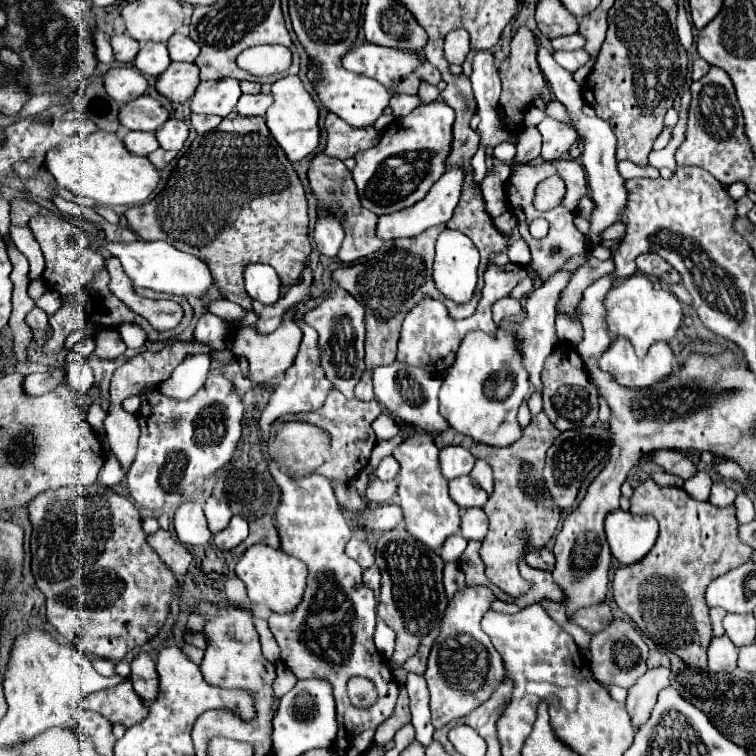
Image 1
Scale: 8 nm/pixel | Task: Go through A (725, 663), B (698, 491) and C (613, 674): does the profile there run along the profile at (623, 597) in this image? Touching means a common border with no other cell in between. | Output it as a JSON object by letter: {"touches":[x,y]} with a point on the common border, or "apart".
{"A":{"touches":[707,653]},"B":{"touches":[693,497]},"C":{"touches":[639,629]}}

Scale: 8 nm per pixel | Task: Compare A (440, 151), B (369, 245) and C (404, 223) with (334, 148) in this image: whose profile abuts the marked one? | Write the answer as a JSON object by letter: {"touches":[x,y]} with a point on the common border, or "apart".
{"A":{"touches":[368,148]},"B":{"touches":[332,156]},"C":"apart"}

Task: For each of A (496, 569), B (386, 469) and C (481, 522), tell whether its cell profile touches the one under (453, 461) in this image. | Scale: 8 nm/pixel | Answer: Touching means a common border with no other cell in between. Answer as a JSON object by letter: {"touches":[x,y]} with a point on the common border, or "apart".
{"A":{"touches":[462,447]},"B":"apart","C":"apart"}

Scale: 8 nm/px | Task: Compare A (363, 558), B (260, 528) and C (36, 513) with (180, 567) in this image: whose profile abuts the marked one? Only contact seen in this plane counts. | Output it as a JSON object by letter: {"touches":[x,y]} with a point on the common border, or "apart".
{"A":"apart","B":"apart","C":{"touches":[159,557]}}

